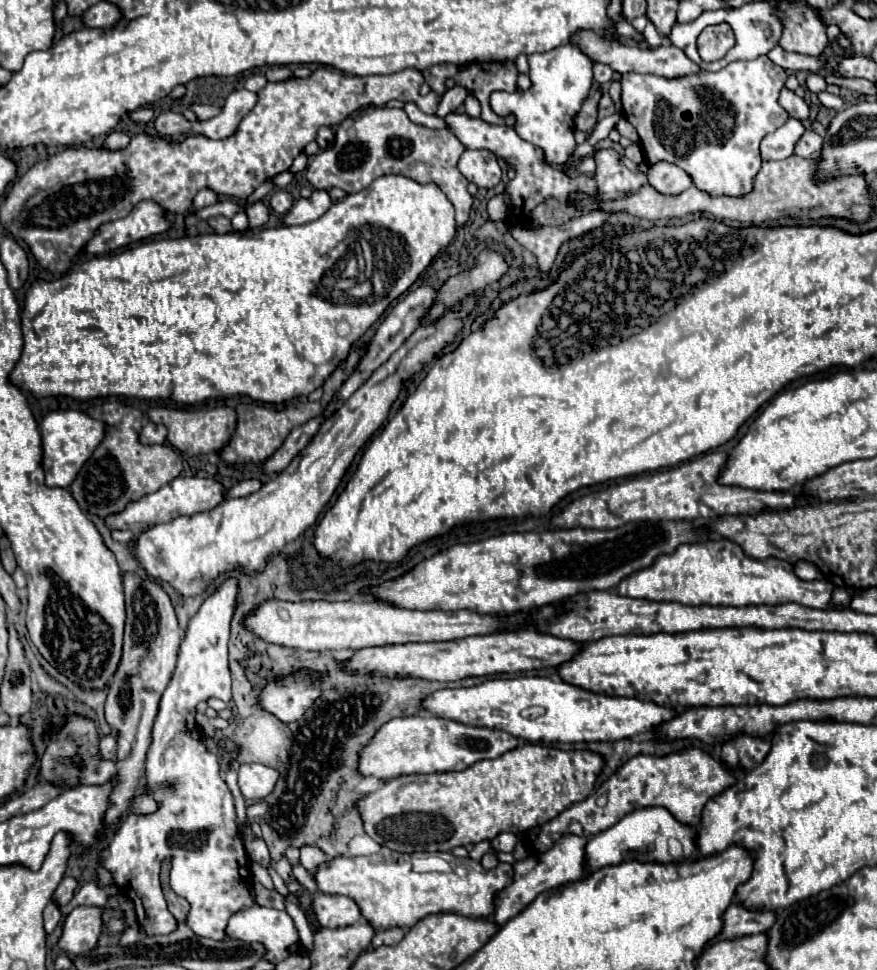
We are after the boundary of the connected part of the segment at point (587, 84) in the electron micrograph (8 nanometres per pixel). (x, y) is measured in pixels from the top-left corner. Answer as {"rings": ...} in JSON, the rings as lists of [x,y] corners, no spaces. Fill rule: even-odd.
{"rings":[[[566,42],[550,52],[530,54],[528,64],[532,88],[527,91],[517,90],[516,93],[495,91],[490,96],[490,108],[498,116],[514,114],[514,130],[522,140],[542,148],[546,162],[568,162],[576,150],[574,116],[592,88],[594,62],[576,44]]]}

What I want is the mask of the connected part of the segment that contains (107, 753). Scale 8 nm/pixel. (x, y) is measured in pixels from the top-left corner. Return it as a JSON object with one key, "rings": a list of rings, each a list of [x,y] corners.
{"rings":[[[110,732],[100,738],[98,756],[100,760],[116,760],[116,732]]]}

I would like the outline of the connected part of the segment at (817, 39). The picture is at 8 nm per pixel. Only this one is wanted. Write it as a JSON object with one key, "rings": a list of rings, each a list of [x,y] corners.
{"rings":[[[802,2],[788,4],[788,10],[778,12],[782,16],[784,34],[780,38],[780,46],[788,52],[800,52],[808,56],[822,54],[828,36],[826,24],[820,20],[818,12]]]}

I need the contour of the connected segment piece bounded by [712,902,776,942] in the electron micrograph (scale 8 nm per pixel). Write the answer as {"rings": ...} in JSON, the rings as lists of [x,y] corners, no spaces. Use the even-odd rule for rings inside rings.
{"rings":[[[732,902],[724,914],[724,930],[712,942],[722,938],[740,938],[748,934],[760,934],[772,928],[776,914],[772,910],[750,910],[740,902]]]}

